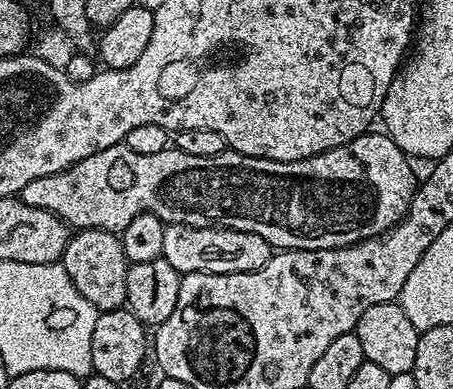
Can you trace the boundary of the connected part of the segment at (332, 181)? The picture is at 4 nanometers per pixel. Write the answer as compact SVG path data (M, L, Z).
M385 132L374 133L361 134L356 136L356 140L344 144L340 148L332 148L328 152L320 152L316 156L308 156L304 160L292 160L291 162L277 162L276 160L244 156L229 148L216 156L188 156L188 152L180 152L173 148L167 148L164 152L155 152L152 156L140 156L128 149L125 144L119 144L112 148L104 148L100 152L72 164L64 172L56 172L52 176L31 180L29 184L24 184L20 198L24 204L31 205L33 208L46 209L55 217L61 218L68 227L77 228L78 230L107 230L113 234L121 235L122 230L128 228L128 224L132 224L132 220L136 220L138 214L155 214L162 223L172 226L195 226L196 228L217 226L224 230L252 232L256 236L263 238L271 248L277 248L278 250L344 248L385 234L401 218L406 217L406 209L410 207L410 202L414 199L416 177L414 178L413 172L410 171L411 159L390 139L389 134Z

